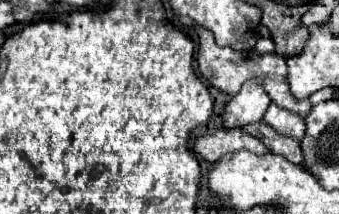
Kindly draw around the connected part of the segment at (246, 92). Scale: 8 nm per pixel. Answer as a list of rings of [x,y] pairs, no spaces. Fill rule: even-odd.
[[[246,82],[242,90],[230,98],[224,110],[224,128],[242,128],[246,124],[260,122],[266,108],[270,104],[270,98],[266,90],[258,82]]]

